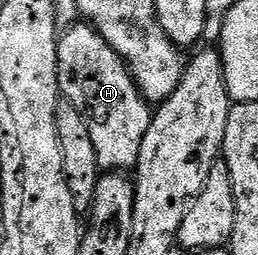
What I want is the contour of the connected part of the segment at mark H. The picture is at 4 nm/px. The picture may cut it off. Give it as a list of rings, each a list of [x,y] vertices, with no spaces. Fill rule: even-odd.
[[[77,22],[59,37],[56,46],[58,58],[58,86],[63,99],[70,101],[78,109],[78,114],[86,118],[86,126],[90,126],[90,139],[94,142],[94,154],[98,158],[101,170],[132,170],[138,162],[138,154],[142,150],[142,138],[146,138],[146,130],[150,130],[153,109],[138,90],[132,73],[124,60],[108,45],[106,38],[98,34],[87,22]]]

